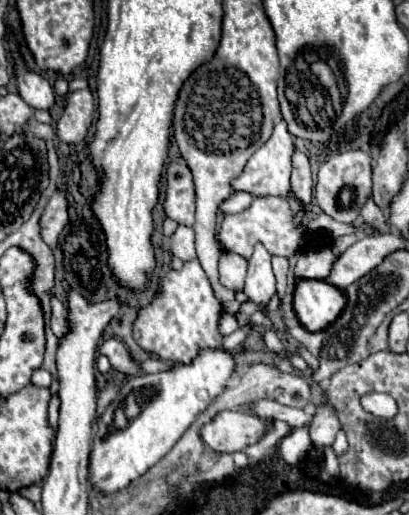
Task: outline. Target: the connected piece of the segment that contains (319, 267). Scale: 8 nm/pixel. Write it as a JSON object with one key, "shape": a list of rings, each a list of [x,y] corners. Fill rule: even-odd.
{"shape":[[[330,249],[302,253],[298,257],[294,275],[296,275],[296,279],[302,279],[302,277],[304,279],[324,279],[330,275],[336,261],[338,261],[338,257]]]}

